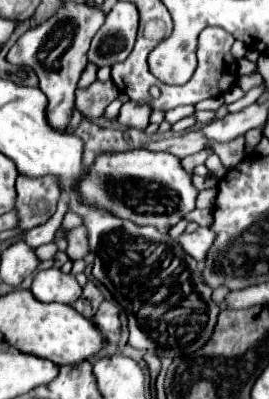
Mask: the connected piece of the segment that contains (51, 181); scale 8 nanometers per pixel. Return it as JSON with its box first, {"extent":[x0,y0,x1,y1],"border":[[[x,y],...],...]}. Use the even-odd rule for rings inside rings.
{"extent":[16,173,62,229],"border":[[[20,173],[16,179],[16,191],[20,229],[32,229],[36,225],[46,223],[54,215],[62,185],[54,175],[26,177]]]}

